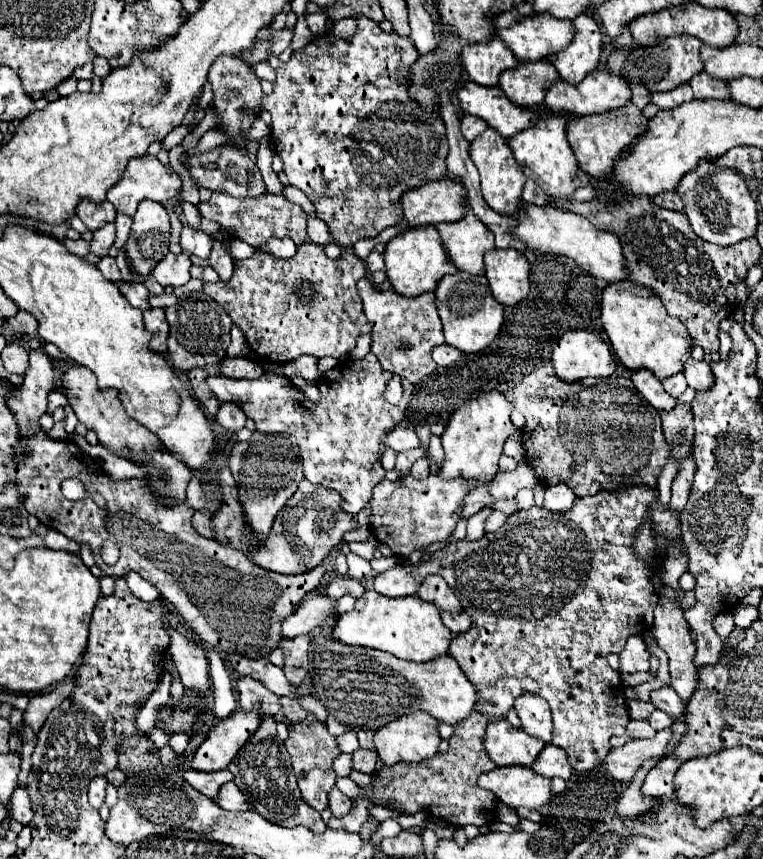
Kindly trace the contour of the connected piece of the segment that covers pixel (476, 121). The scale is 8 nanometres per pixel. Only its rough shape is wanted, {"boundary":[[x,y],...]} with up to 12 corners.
{"boundary":[[465,114],[461,134],[473,142],[485,128],[485,120]]}

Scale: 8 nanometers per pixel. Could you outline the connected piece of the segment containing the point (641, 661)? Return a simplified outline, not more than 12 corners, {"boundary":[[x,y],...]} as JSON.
{"boundary":[[629,636],[619,654],[619,672],[647,672],[649,650]]}

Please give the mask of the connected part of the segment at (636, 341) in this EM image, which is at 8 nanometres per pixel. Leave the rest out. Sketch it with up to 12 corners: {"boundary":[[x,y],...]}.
{"boundary":[[629,280],[603,290],[601,322],[629,370],[683,372],[693,340]]}

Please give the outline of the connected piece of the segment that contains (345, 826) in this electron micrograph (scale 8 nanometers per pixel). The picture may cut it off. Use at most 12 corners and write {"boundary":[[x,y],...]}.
{"boundary":[[477,710],[449,750],[381,770],[353,810],[327,828],[359,832],[389,802],[451,826],[489,824],[495,796],[477,786],[497,768]]}

